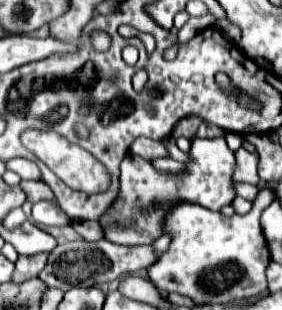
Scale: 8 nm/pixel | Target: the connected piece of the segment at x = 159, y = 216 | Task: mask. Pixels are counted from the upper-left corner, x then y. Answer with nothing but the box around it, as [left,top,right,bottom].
[99,138,235,246]

